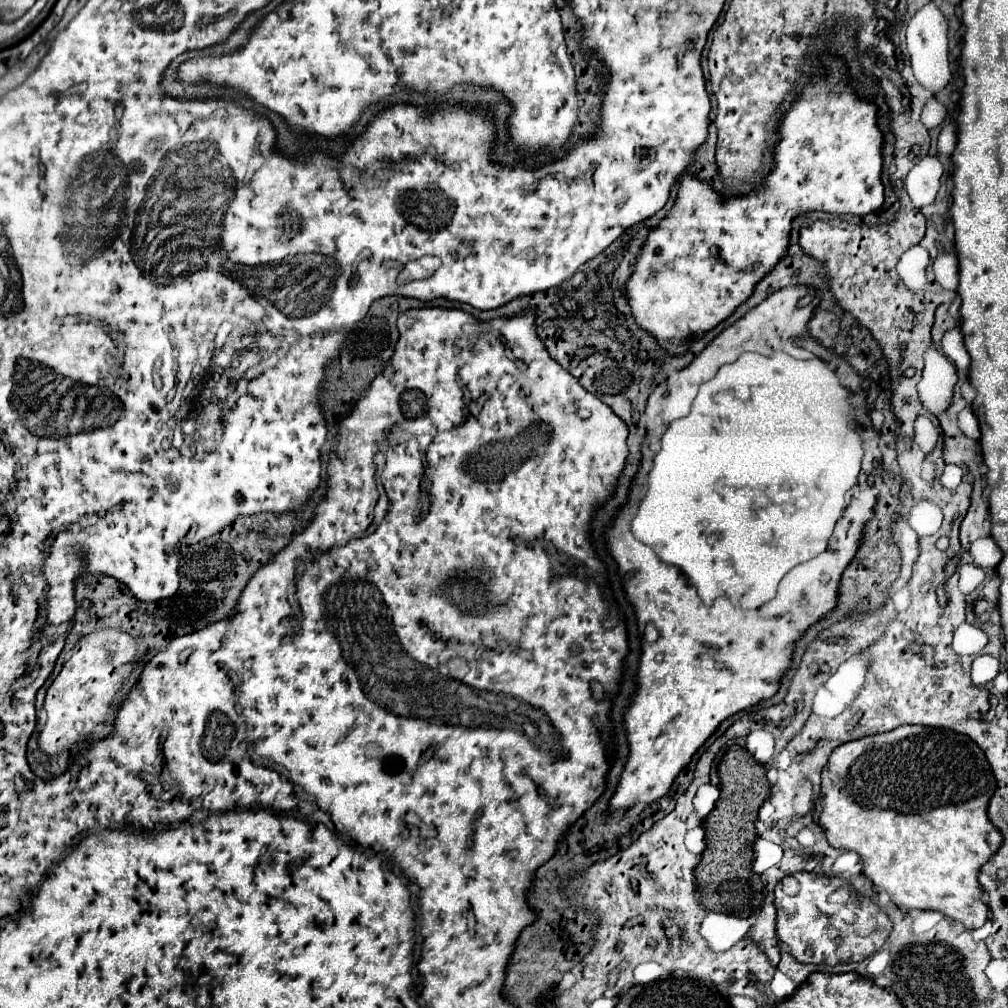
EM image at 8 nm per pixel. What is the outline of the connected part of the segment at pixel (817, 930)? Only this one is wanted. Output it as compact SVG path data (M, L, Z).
M796 872L776 886L778 938L790 946L798 962L846 964L872 956L892 932L892 920L868 896L858 894L850 880L814 872Z

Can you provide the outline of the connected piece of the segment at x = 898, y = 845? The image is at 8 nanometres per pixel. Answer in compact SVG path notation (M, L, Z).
M900 726L896 730L884 732L884 734L874 734L866 736L862 740L854 740L848 744L838 746L832 754L828 764L822 770L822 790L820 798L816 802L816 822L822 826L826 840L834 848L844 848L844 850L854 850L860 854L862 864L864 864L864 876L876 886L876 890L886 890L892 898L892 902L900 908L920 908L920 910L938 910L944 916L962 922L966 928L980 928L988 920L988 906L982 902L984 890L978 884L978 874L980 868L998 852L1002 844L1002 834L1000 830L990 824L988 818L988 802L992 794L996 792L996 778L992 774L992 768L982 752L982 748L970 740L964 734L952 732L952 730L942 730L942 728L932 728L932 726Z

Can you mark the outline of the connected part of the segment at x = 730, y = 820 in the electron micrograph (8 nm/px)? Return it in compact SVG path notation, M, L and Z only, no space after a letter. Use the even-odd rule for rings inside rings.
M734 744L724 754L720 766L720 798L714 810L706 816L706 850L702 852L702 862L696 868L698 890L702 894L702 904L708 910L724 912L732 916L752 916L758 912L764 900L764 884L758 874L752 872L754 842L756 842L756 818L758 808L770 796L770 782L766 778L766 768L758 764L752 754Z

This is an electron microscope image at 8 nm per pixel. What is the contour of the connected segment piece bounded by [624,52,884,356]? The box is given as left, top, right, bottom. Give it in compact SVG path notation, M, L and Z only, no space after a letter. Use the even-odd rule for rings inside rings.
M822 52L820 56L824 68L826 68L826 74L824 76L812 76L810 82L804 86L802 94L792 102L790 110L782 116L780 124L778 124L778 132L780 132L780 140L774 148L774 164L772 164L772 170L764 176L764 184L756 190L752 190L750 194L746 196L740 196L740 198L722 198L718 192L712 190L712 186L706 182L706 180L700 180L692 174L684 174L680 178L680 186L678 186L678 198L674 202L674 208L668 212L668 216L656 226L650 230L644 246L640 248L638 252L638 258L636 258L636 266L634 266L634 272L630 274L626 286L624 286L624 294L628 298L628 306L634 314L634 320L636 324L648 332L650 336L656 338L656 342L672 356L680 356L680 354L686 354L690 344L700 340L708 330L714 330L722 320L726 320L728 316L734 314L734 310L746 302L756 284L760 282L760 278L764 278L766 274L770 274L770 270L774 270L774 266L780 262L780 258L784 258L788 254L788 240L790 240L790 230L792 230L792 220L800 214L808 214L808 212L830 212L830 214L854 214L854 216L864 216L864 214L870 214L870 212L876 212L882 202L884 202L884 186L882 186L882 144L884 144L884 136L878 128L878 106L874 102L868 102L864 98L858 96L856 88L854 88L854 82L848 74L848 66L842 58L836 58L828 52ZM718 248L718 258L712 254L712 250Z

